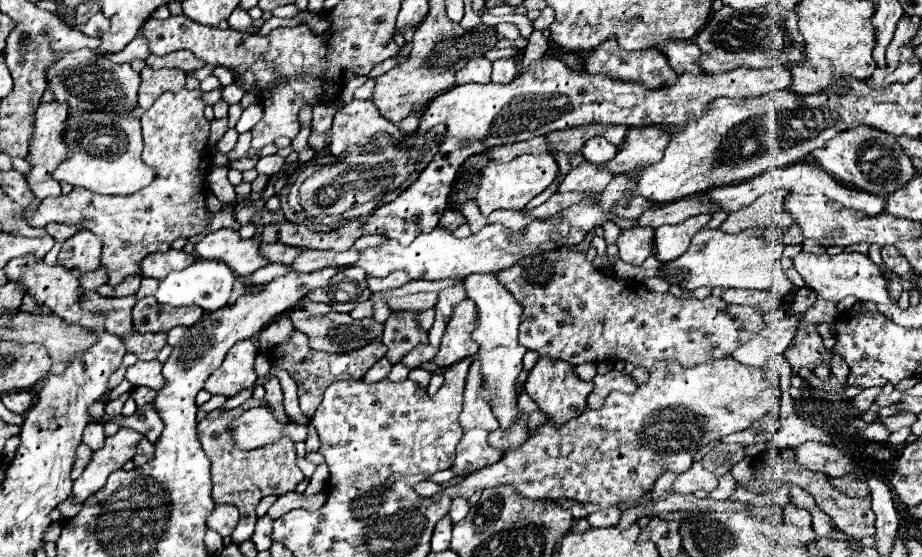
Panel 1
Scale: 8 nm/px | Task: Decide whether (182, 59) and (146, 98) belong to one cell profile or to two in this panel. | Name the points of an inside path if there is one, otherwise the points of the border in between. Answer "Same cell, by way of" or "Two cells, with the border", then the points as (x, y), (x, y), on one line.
Two cells, with the border (147, 65), (151, 65), (153, 68), (156, 69), (164, 67), (180, 68), (181, 70), (187, 72)

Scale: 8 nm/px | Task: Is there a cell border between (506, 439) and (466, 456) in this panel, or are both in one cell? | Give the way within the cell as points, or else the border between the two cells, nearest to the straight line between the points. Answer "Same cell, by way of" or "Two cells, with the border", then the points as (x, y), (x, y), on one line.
Two cells, with the border (489, 432), (488, 443), (492, 447), (500, 448), (501, 450), (503, 450), (504, 453)

